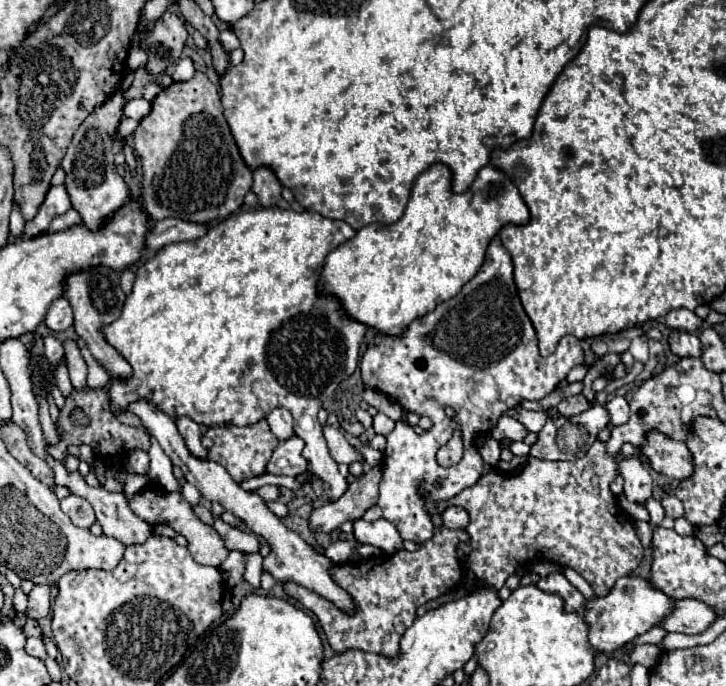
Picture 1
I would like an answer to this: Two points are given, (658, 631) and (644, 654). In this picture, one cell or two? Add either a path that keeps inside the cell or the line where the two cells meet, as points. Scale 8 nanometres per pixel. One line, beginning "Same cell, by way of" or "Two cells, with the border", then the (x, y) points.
Two cells, with the border (630, 655), (633, 652), (633, 649), (639, 645), (652, 644), (659, 646)

